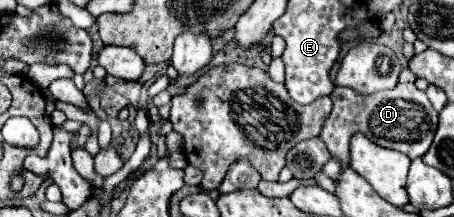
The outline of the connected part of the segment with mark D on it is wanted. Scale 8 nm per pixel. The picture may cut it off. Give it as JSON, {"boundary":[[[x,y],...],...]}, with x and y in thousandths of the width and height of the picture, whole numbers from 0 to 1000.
{"boundary":[[[879,382],[861,419],[835,419],[830,438],[786,438],[764,401],[738,401],[733,438],[733,512],[720,539],[707,594],[707,650],[720,668],[725,705],[751,751],[751,770],[769,770],[769,650],[791,604],[813,650],[892,705],[905,733],[932,724],[941,677],[954,650],[963,594],[963,512],[945,475],[941,438],[923,419],[910,382]]]}

